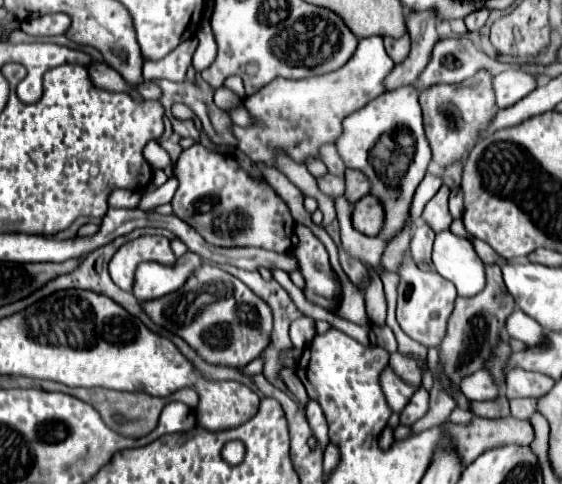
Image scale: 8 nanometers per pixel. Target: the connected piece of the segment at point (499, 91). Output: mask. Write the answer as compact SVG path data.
M507 70L507 72L493 76L497 108L509 108L511 104L527 96L531 90L535 90L535 86L537 86L535 78L521 70Z

